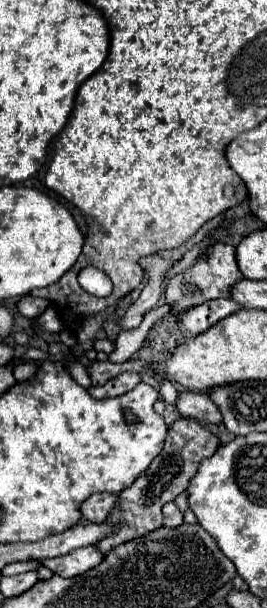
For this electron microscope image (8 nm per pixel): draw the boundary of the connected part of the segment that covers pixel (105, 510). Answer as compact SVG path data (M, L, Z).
M93 494L91 498L87 498L83 504L81 504L81 514L85 520L89 522L103 522L109 512L113 510L113 506L117 504L117 496L115 494Z

